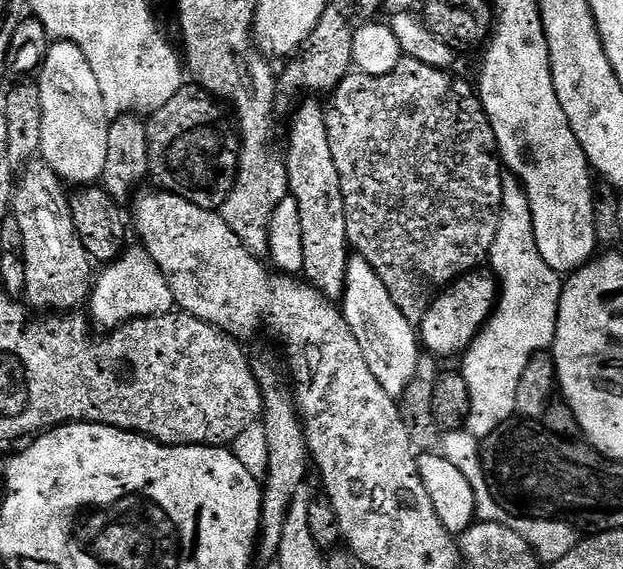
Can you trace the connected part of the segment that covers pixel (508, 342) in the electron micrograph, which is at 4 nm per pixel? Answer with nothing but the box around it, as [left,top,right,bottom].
[459,175,563,439]

